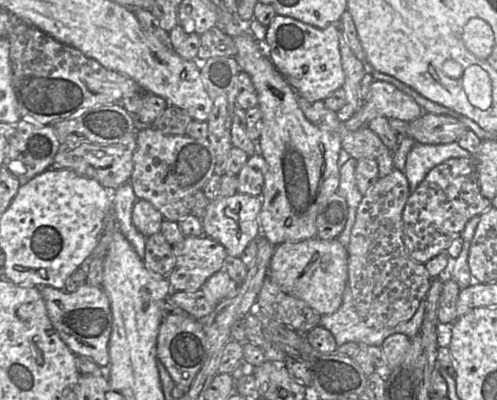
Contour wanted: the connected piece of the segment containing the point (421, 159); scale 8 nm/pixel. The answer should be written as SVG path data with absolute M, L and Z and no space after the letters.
M458 141L448 144L415 143L406 158L404 174L409 182L409 190L413 193L428 172L449 158L473 158L463 149Z

